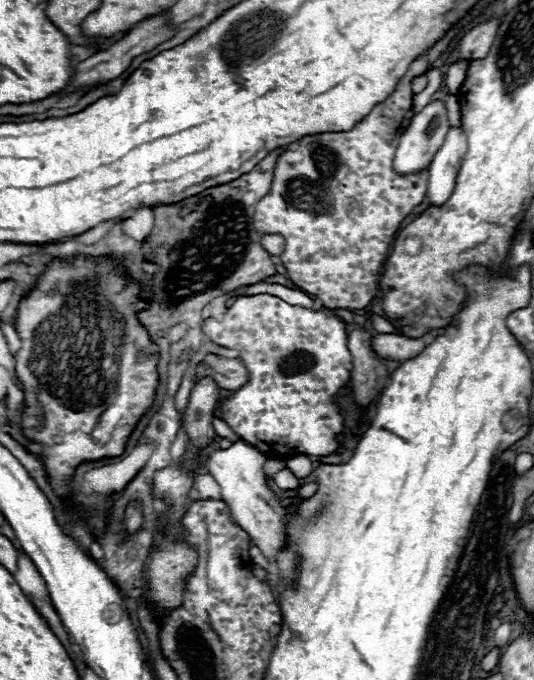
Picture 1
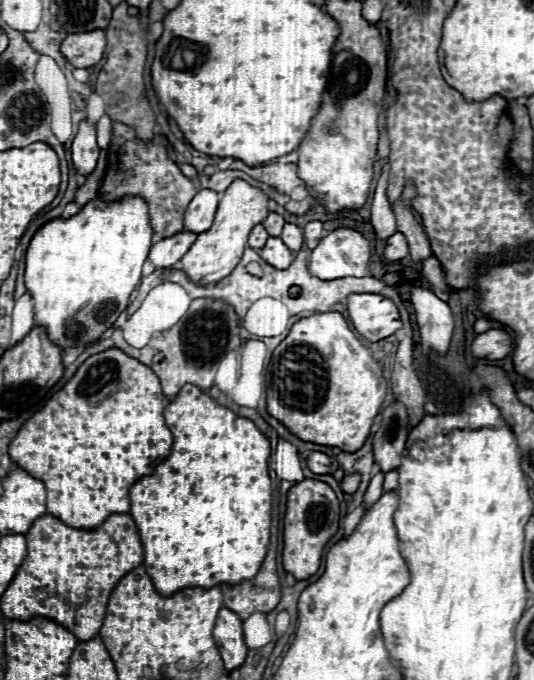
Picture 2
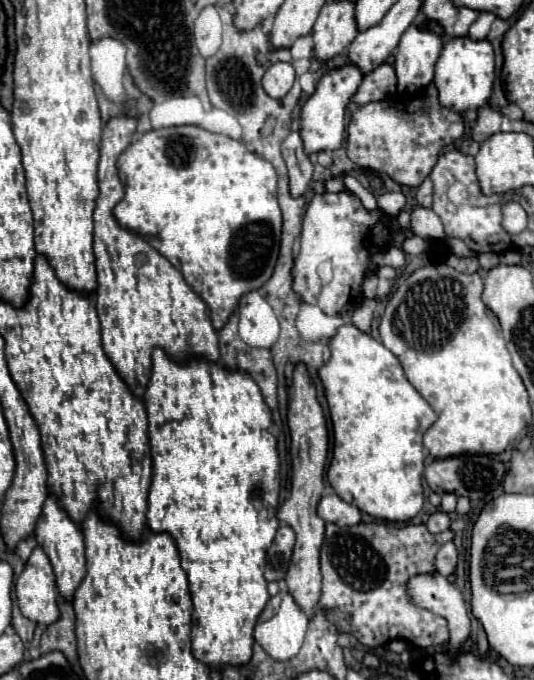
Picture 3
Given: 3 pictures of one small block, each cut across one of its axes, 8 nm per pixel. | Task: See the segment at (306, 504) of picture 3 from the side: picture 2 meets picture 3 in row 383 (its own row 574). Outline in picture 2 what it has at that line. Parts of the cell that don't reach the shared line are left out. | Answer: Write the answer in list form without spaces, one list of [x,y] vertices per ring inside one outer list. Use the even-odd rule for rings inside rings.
[[[302,480],[288,490],[288,504],[284,514],[284,550],[282,562],[284,570],[290,572],[296,580],[310,578],[316,574],[322,558],[322,548],[336,534],[340,520],[340,502],[334,490],[320,480]]]

